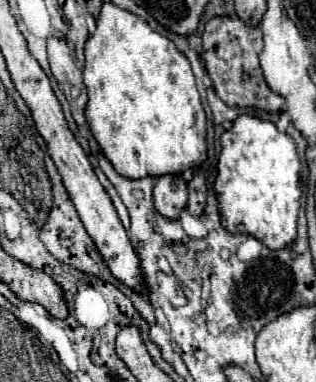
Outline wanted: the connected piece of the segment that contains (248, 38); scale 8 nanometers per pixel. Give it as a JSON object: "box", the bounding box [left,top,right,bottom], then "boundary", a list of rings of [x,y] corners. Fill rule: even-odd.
{"box":[203,16,283,112],"boundary":[[[217,16],[205,24],[203,30],[203,62],[207,74],[213,80],[213,88],[217,96],[227,106],[243,106],[243,108],[257,108],[263,112],[281,112],[283,98],[273,94],[263,78],[263,70],[259,66],[259,52],[263,48],[261,28],[249,28],[239,18]]]}

